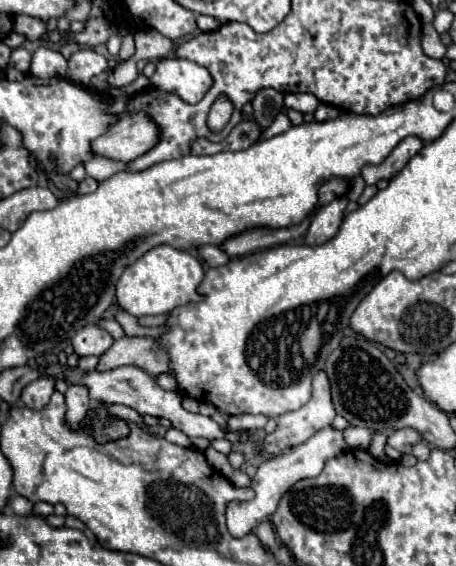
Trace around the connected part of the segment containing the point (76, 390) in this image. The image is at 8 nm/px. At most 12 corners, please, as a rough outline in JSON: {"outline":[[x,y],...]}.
{"outline":[[70,384],[66,396],[66,420],[80,424],[90,408],[84,384]]}

